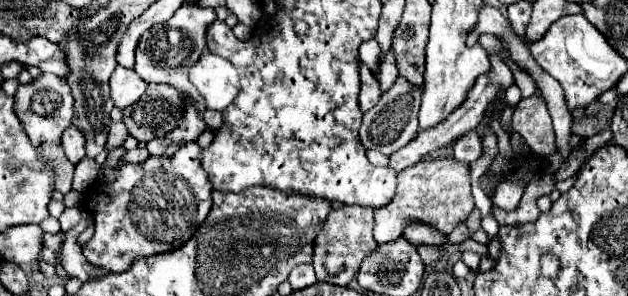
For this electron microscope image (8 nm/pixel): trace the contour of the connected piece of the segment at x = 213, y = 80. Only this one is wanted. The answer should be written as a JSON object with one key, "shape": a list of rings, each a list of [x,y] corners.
{"shape":[[[205,51],[189,69],[189,81],[205,99],[207,109],[215,111],[223,111],[239,93],[239,77],[235,67],[209,51]]]}

